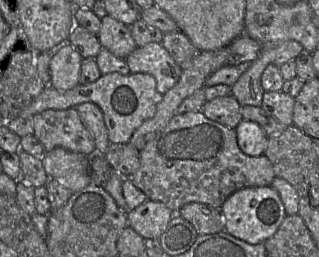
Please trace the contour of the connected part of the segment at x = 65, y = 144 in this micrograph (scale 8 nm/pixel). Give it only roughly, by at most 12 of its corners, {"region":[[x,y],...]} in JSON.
{"region":[[76,108],[31,117],[46,152],[96,153]]}

